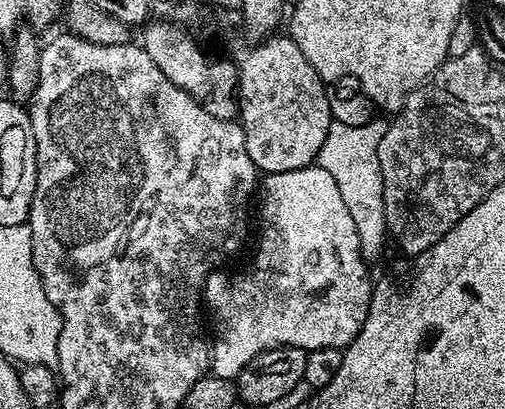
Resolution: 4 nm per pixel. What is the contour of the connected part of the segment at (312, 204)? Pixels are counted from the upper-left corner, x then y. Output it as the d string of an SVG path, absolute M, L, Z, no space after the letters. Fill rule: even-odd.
M317 166L271 172L261 181L260 196L261 192L262 216L266 220L274 216L274 225L262 232L254 269L238 277L219 270L208 277L204 289L205 307L214 311L218 327L214 340L212 336L210 372L225 380L237 381L240 369L267 348L303 348L306 353L321 348L345 349L360 334L370 305L372 276L370 280L366 273L368 264L362 259L356 222L352 222L332 174Z

